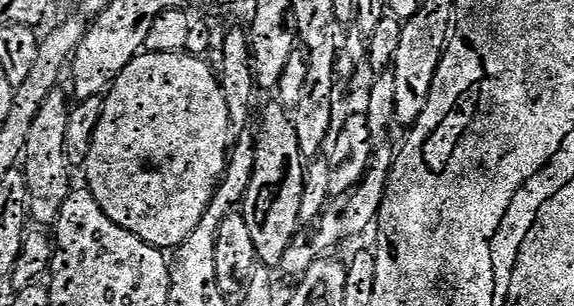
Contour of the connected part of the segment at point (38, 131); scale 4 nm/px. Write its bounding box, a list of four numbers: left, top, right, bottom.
[23,89,71,225]

